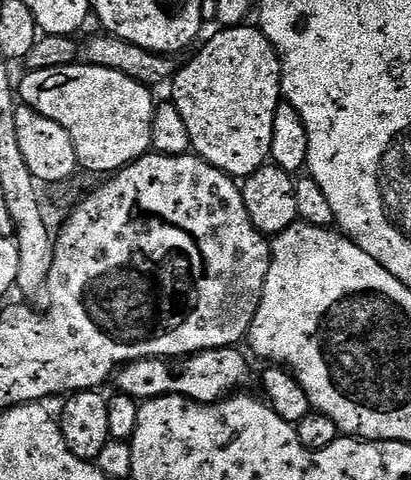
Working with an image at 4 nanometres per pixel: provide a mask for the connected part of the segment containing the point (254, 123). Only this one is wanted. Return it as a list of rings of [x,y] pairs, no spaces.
[[[254,25],[229,26],[218,32],[220,34],[213,35],[207,43],[204,41],[190,55],[191,62],[178,67],[173,79],[173,101],[177,112],[181,112],[181,120],[185,120],[185,128],[189,128],[191,150],[209,165],[230,174],[236,180],[242,180],[268,165],[271,157],[274,114],[283,93],[283,66],[273,43]]]

